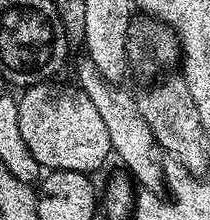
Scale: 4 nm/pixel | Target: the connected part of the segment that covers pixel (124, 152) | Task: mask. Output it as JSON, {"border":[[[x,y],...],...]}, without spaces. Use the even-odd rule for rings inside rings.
{"border":[[[81,62],[77,66],[74,80],[79,88],[90,96],[95,109],[99,111],[103,124],[107,127],[107,133],[110,134],[110,146],[115,159],[120,159],[128,168],[136,168],[134,180],[141,189],[144,187],[144,190],[149,193],[159,193],[166,184],[166,168],[156,161],[158,145],[150,126],[146,126],[146,118],[142,118],[142,110],[138,110],[136,96],[132,94],[127,96],[124,92],[116,92],[120,90],[107,84],[102,78],[102,74],[98,74],[98,70],[94,70],[94,66],[87,62]]]}

